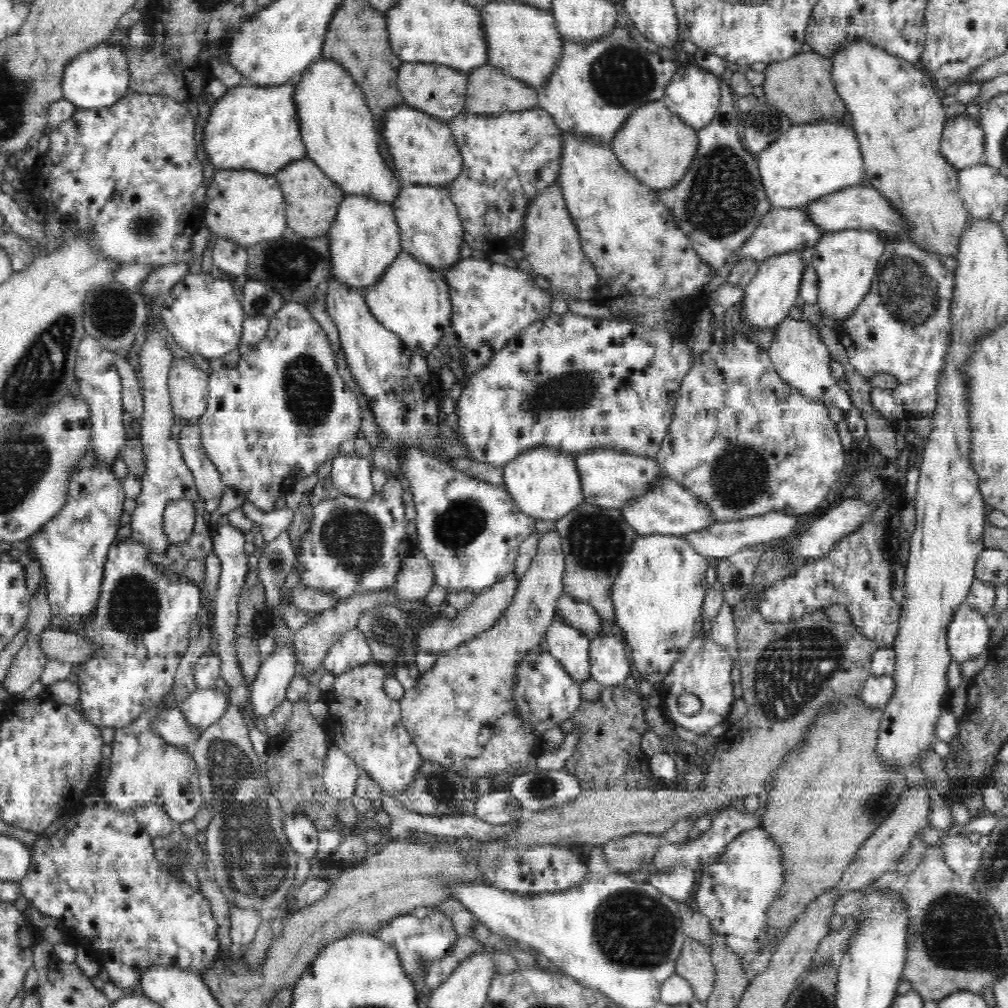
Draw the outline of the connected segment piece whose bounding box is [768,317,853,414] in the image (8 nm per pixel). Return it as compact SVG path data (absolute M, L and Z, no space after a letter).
M786 318L773 329L768 352L779 376L802 392L804 396L811 396L825 407L836 406L844 414L851 410L853 404L850 395L838 386L837 379L831 374L830 363L833 360L828 348L820 338L817 326L813 326L810 322Z

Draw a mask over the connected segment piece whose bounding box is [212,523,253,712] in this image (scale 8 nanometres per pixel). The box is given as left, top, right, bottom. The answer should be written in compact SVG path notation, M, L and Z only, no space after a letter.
M230 523L225 524L222 528L215 529L215 536L212 539L212 547L213 553L216 554L218 560L221 562L221 573L219 576L219 584L217 589L217 596L214 598L214 631L216 631L216 641L218 641L218 649L219 649L219 657L220 657L220 676L225 681L225 686L227 690L230 690L230 702L238 705L240 710L242 710L243 706L250 708L253 712L253 708L251 708L251 687L247 685L247 682L244 680L242 676L239 660L237 657L237 647L236 647L236 623L239 619L239 608L238 601L242 591L242 588L245 586L245 580L248 574L248 554L246 554L246 550L244 549L245 543L245 533L241 530L234 528Z

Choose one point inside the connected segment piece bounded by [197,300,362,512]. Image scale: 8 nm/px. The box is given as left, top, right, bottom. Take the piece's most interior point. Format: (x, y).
(270, 422)

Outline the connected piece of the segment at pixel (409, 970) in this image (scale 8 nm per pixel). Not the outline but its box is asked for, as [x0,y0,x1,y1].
[374,906,459,984]

